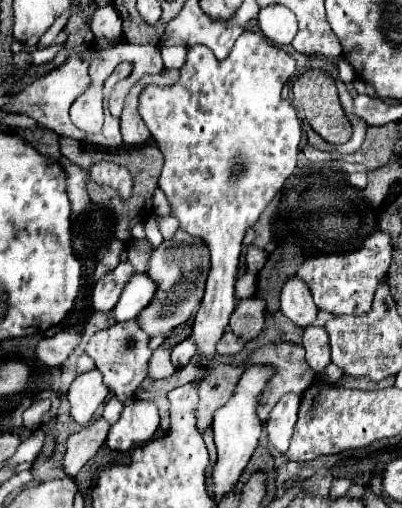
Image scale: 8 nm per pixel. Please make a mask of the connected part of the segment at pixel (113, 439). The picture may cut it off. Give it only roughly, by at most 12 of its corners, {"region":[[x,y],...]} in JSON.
{"region":[[132,401],[112,425],[106,445],[132,451],[158,431],[154,403]]}

